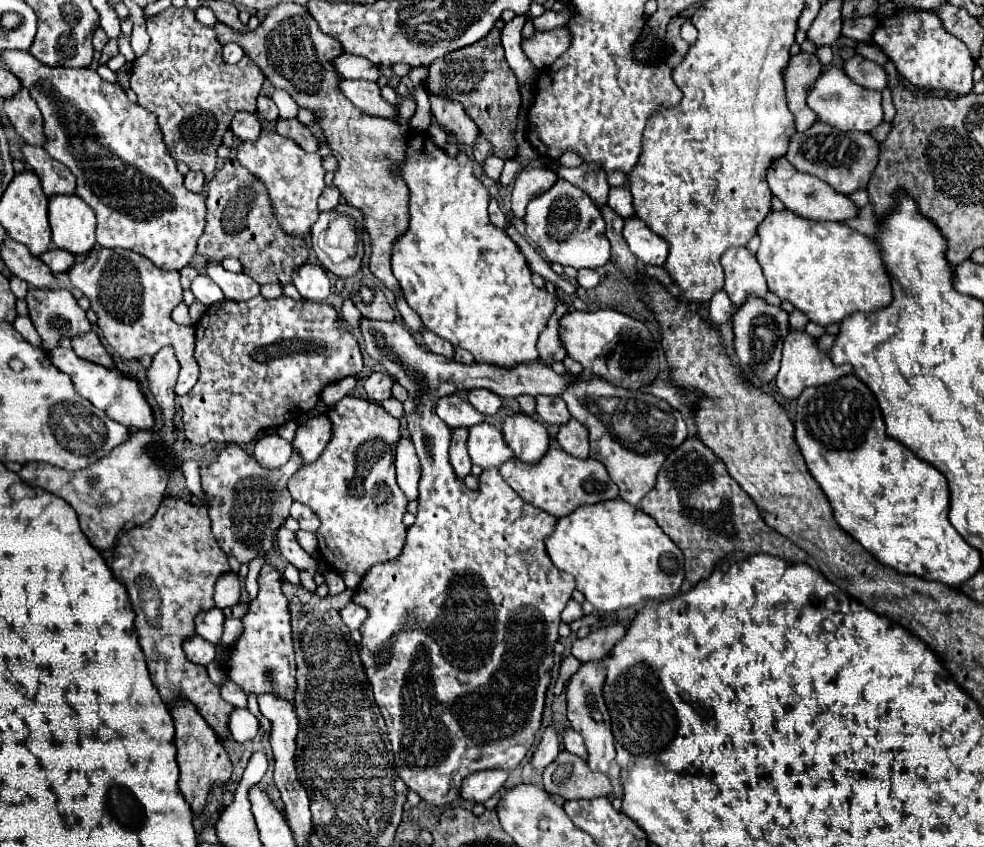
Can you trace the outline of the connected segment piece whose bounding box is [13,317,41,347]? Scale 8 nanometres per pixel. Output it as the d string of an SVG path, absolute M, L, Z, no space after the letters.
M17 317L15 323L13 323L13 327L15 327L31 345L41 347L41 337L37 335L37 331L35 331L35 327L33 327L33 323L31 323L29 317Z

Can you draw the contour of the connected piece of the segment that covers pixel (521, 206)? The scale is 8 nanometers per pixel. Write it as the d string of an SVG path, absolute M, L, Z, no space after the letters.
M527 167L527 169L523 169L515 179L513 197L511 197L511 211L519 219L523 219L527 203L533 197L549 191L555 181L557 181L557 175L549 167Z

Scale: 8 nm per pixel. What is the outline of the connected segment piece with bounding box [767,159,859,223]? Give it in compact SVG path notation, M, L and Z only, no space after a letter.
M777 159L767 171L767 181L771 187L771 193L785 205L785 209L795 211L795 215L801 215L803 219L811 221L833 221L833 223L847 223L849 219L855 219L859 215L859 207L847 197L837 193L833 187L829 187L825 181L797 171L787 159Z

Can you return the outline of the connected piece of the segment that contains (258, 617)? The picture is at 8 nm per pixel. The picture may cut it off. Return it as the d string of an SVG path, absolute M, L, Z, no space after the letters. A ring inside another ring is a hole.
M263 565L259 573L259 595L251 603L249 613L243 617L245 631L239 641L229 647L227 677L239 683L247 693L277 693L289 701L295 699L295 655L289 623L287 597L281 591L281 571L271 565ZM271 673L271 677L269 677Z

